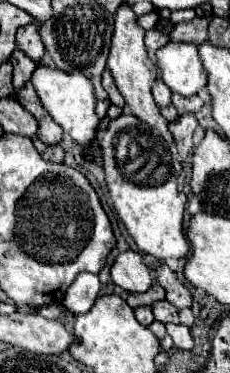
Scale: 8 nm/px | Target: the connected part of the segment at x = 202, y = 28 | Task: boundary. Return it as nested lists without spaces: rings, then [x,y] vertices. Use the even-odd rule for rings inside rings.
[[[204,16],[204,18],[194,18],[194,20],[188,20],[188,22],[180,22],[174,26],[172,34],[170,34],[170,40],[172,42],[190,42],[190,44],[202,44],[206,42],[206,36],[208,36],[208,24],[210,24],[210,16]]]

